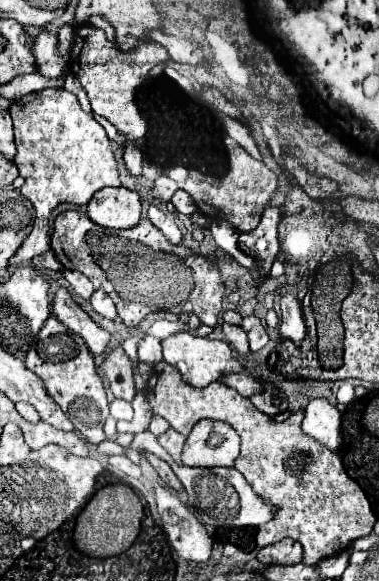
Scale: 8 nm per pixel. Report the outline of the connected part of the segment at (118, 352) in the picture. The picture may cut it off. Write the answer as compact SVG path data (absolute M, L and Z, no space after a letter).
M121 346L107 352L107 356L105 356L103 364L101 364L101 370L105 372L105 378L109 380L111 392L117 398L123 398L123 400L131 402L133 396L135 396L133 368L131 368L129 356L125 354L125 350Z

